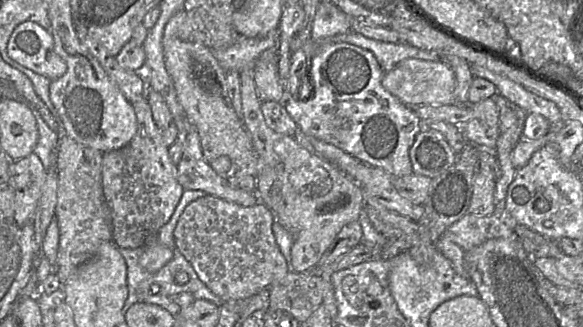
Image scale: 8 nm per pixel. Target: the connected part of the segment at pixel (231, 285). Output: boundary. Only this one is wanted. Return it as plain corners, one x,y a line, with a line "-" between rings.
206,194
189,203
173,232
175,249
223,302
248,299
288,273
273,233
273,213
260,201
245,207

